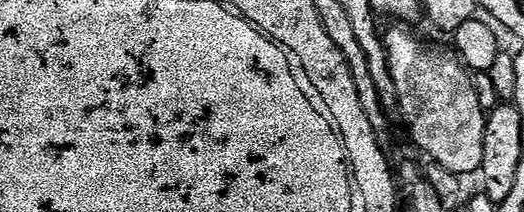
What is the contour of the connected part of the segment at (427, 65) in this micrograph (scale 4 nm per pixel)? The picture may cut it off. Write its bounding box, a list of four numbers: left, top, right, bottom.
[382,27,487,175]

